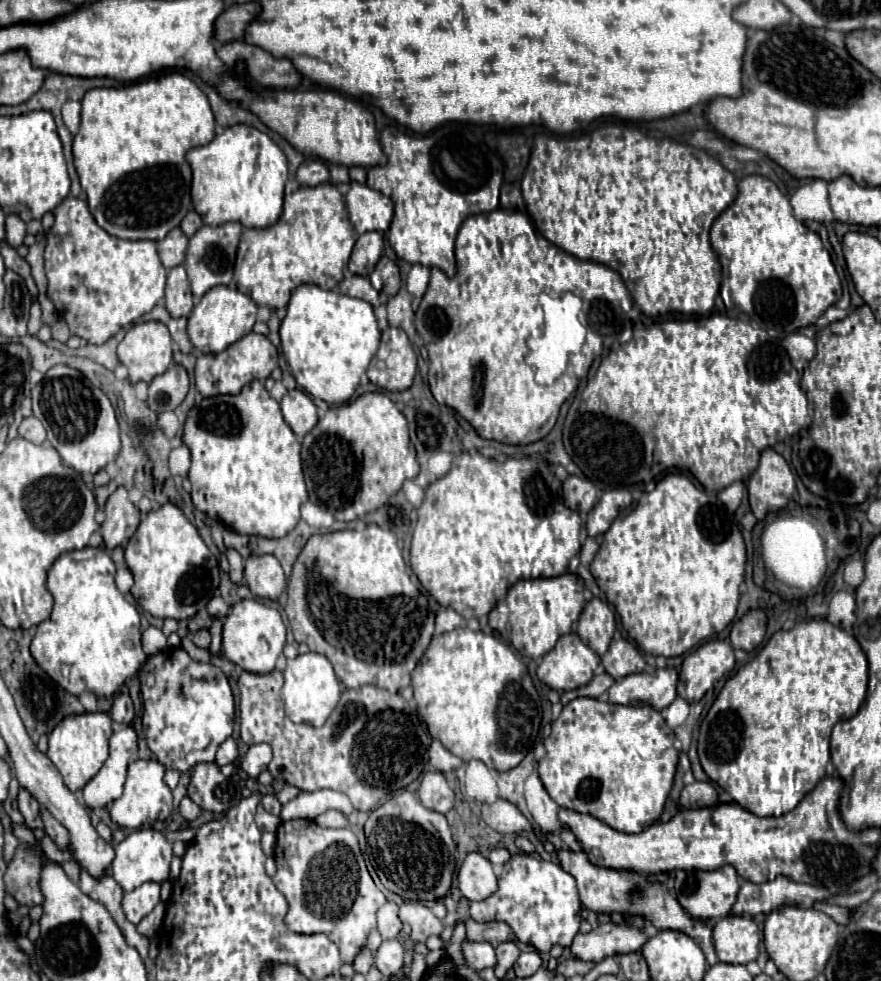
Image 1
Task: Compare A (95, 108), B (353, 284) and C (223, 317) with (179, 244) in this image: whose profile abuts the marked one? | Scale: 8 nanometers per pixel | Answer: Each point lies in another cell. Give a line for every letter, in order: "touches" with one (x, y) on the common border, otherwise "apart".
A: touches (167, 233)
B: apart
C: apart

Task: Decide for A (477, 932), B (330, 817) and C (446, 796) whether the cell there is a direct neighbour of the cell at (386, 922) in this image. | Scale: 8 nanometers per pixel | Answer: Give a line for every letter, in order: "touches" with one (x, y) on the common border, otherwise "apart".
A: apart
B: apart
C: apart

